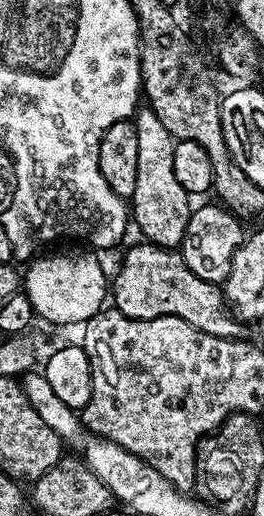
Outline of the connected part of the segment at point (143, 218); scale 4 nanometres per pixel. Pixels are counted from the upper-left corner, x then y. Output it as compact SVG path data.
M142 109L133 116L136 137L140 146L136 148L136 193L132 200L132 223L142 230L141 238L156 244L158 247L178 249L188 229L192 197L176 181L172 173L172 153L176 140L168 129L164 129L160 117L149 109Z

